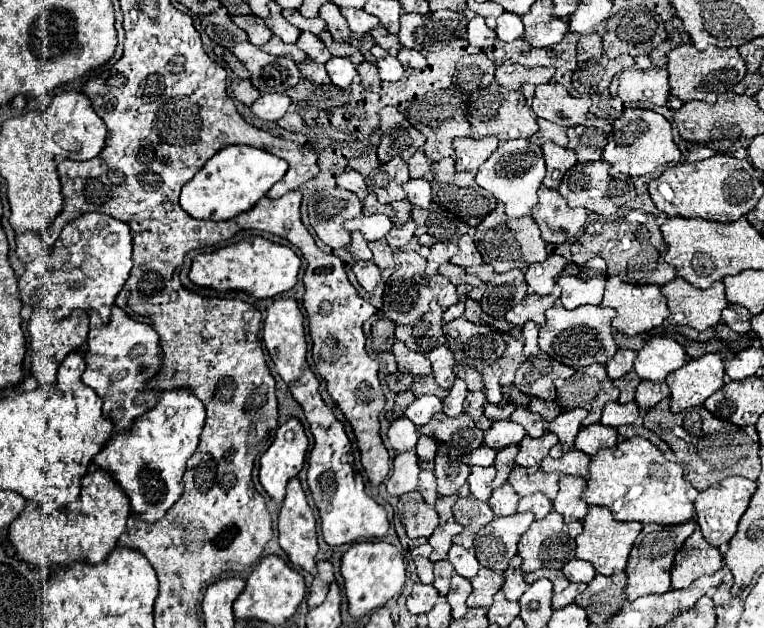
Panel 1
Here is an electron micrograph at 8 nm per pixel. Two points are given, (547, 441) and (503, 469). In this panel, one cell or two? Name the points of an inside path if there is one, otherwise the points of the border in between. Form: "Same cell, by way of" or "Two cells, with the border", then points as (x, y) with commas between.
Two cells, with the border (516, 464), (515, 457), (517, 456), (517, 453), (520, 449), (519, 444)

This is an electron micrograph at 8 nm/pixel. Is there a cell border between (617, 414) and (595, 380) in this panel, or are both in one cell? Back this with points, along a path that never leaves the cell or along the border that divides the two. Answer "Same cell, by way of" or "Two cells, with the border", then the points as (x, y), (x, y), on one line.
Two cells, with the border (600, 422), (602, 408), (607, 403), (618, 402)

